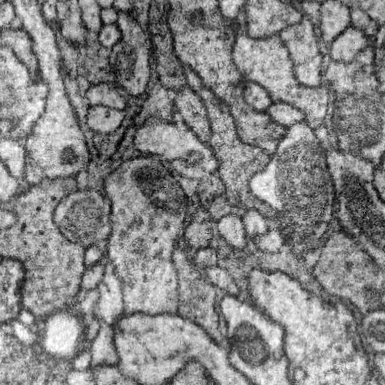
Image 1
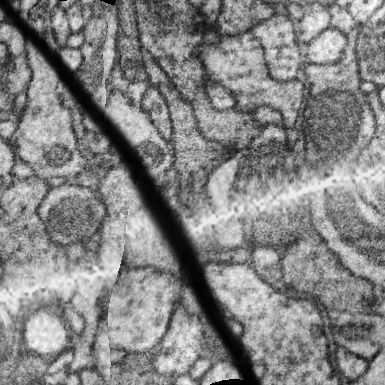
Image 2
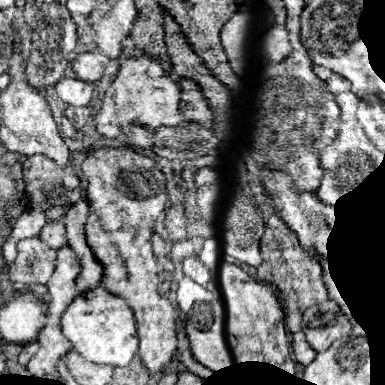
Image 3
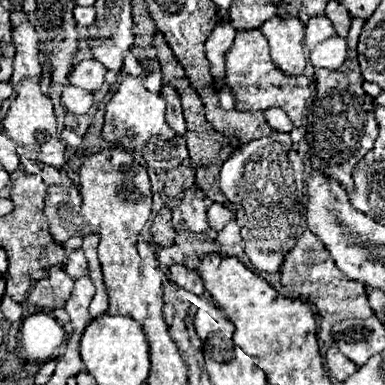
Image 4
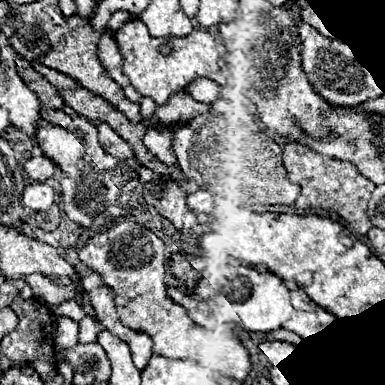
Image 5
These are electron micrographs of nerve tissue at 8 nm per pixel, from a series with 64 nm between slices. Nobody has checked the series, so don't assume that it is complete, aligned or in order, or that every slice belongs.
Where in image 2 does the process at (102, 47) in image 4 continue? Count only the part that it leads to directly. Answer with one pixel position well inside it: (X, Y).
(94, 84)

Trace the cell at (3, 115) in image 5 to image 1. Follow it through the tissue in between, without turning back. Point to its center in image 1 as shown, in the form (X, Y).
(109, 36)

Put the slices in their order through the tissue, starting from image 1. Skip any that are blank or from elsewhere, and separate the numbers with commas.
1, 2, 4, 3, 5

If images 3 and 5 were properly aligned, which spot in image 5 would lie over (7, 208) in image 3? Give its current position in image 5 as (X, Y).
(42, 332)

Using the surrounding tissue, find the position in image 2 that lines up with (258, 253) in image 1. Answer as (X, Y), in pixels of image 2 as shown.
(221, 247)

